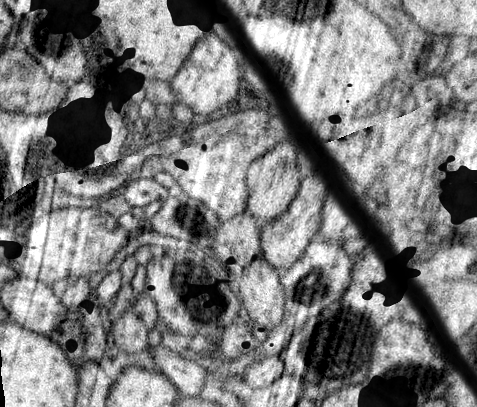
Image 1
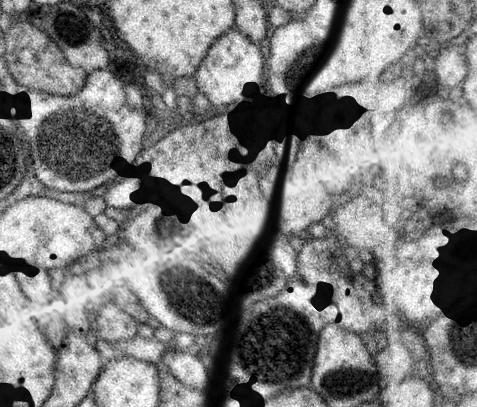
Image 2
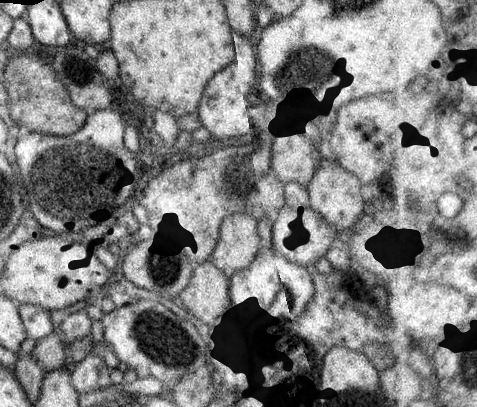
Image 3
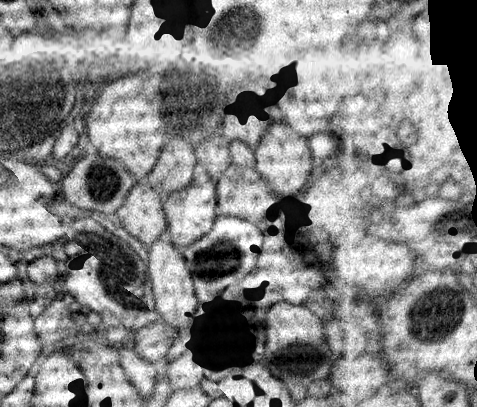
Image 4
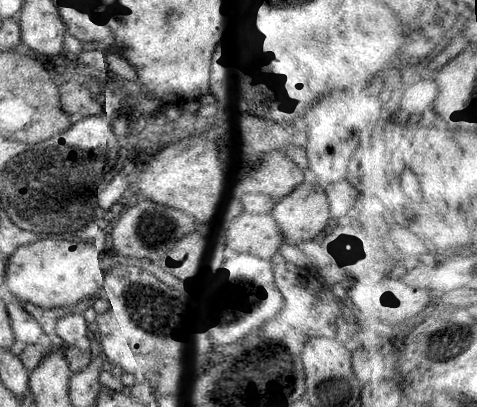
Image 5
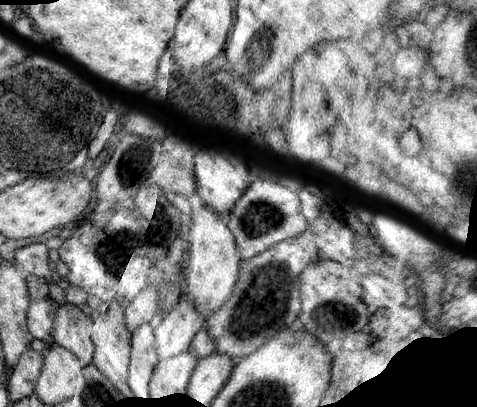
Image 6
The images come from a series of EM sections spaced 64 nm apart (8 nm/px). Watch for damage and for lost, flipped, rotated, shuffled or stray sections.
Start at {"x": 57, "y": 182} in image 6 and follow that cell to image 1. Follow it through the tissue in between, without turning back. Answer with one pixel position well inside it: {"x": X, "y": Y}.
{"x": 82, "y": 241}

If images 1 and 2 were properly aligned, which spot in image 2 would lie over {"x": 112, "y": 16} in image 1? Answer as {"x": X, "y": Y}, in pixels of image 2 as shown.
{"x": 129, "y": 9}

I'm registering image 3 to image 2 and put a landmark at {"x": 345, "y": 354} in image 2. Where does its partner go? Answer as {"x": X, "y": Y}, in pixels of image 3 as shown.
{"x": 352, "y": 374}

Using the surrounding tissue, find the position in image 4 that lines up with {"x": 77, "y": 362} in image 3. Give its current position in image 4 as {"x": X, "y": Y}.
{"x": 43, "y": 304}

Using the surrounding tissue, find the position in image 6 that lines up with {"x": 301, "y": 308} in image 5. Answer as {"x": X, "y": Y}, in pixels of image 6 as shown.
{"x": 321, "y": 233}

